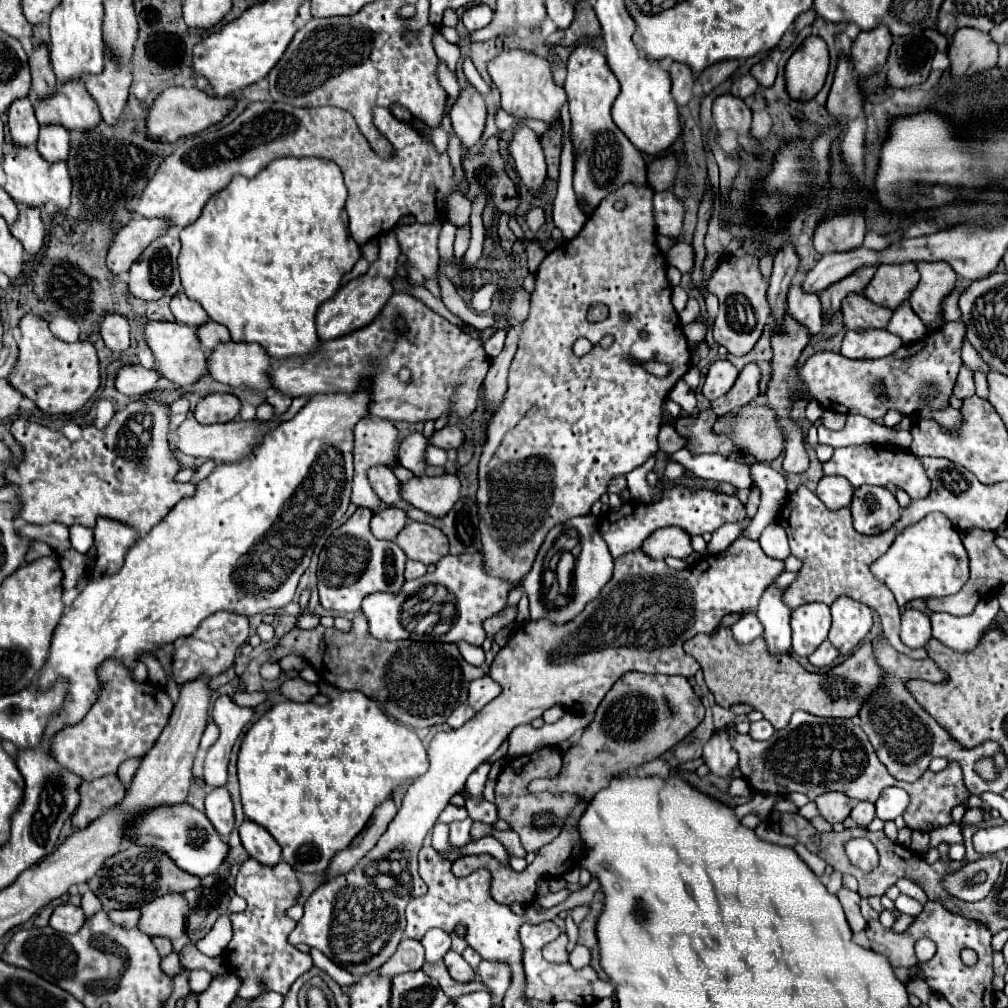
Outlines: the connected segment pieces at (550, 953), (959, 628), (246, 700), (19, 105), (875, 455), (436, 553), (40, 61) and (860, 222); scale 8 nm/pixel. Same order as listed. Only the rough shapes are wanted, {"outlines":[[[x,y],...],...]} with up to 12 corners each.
{"outlines":[[[562,933],[544,947],[544,957],[554,963],[568,961],[568,937]],[[998,599],[966,617],[932,613],[932,637],[972,651],[994,621]],[[232,693],[240,707],[258,707],[266,693]],[[28,97],[8,107],[16,145],[36,143],[40,125]],[[896,445],[840,447],[824,475],[924,499],[922,461]],[[410,521],[396,537],[408,559],[426,565],[448,553],[432,525]],[[48,45],[28,53],[32,93],[48,97],[58,81],[48,57]],[[858,211],[834,215],[816,229],[820,255],[852,251],[866,233]]]}

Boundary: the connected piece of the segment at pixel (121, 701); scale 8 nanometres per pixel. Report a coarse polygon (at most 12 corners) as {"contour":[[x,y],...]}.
{"contour":[[116,659],[54,759],[84,781],[148,753],[172,713]]}

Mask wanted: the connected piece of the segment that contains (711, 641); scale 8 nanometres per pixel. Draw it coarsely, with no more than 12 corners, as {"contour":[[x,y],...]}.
{"contour":[[730,627],[696,635],[720,707],[750,703],[774,729],[798,709],[854,717],[882,681],[872,643],[828,673]]}

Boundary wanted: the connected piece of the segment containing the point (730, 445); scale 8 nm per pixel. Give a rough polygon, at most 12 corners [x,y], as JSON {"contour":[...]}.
{"contour":[[704,409],[679,417],[674,429],[692,455],[728,457],[738,445],[726,433],[714,433],[718,415]]}

